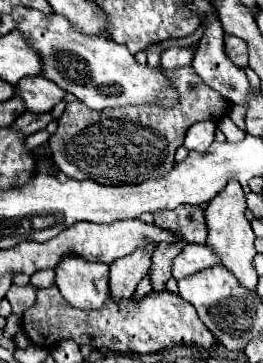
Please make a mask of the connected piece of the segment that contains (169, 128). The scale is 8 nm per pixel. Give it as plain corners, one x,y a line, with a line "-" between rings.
179,67
173,71
165,71
165,75
173,81
175,89
179,89
181,93
181,101
173,109
157,109
157,105
141,105
141,107
91,111
81,101
67,103
65,113
59,117
59,127
55,135
51,135
49,139
53,163
57,165
57,169
71,179
89,179
89,181
99,181
101,185
135,185
147,181
149,177
159,177
161,173
167,173
175,163
173,159
175,149
183,145
185,131
189,129
189,125
207,119
219,121
227,111
227,101
209,85
205,85
201,77
197,77
193,67

